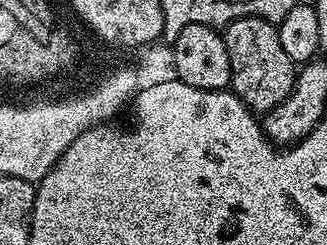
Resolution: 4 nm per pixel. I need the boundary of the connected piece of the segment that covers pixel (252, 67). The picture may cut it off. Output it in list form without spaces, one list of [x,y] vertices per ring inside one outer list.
[[[242,16],[226,24],[222,33],[225,50],[229,50],[230,91],[256,114],[268,112],[273,106],[285,102],[295,85],[297,66],[281,47],[278,27],[265,18]]]

